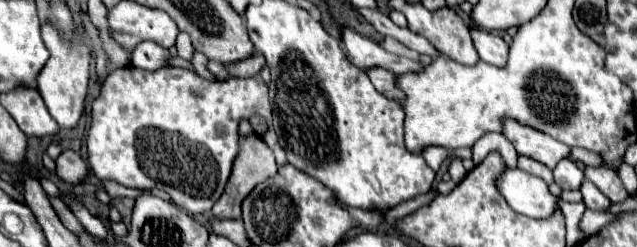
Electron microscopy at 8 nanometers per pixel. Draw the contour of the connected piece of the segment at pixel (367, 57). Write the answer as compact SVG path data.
M346 27L342 31L342 49L348 55L348 59L358 67L358 69L368 69L368 67L382 67L392 71L394 75L404 75L404 73L420 73L424 67L416 59L410 57L396 57L382 49L376 41L360 35L358 31Z

